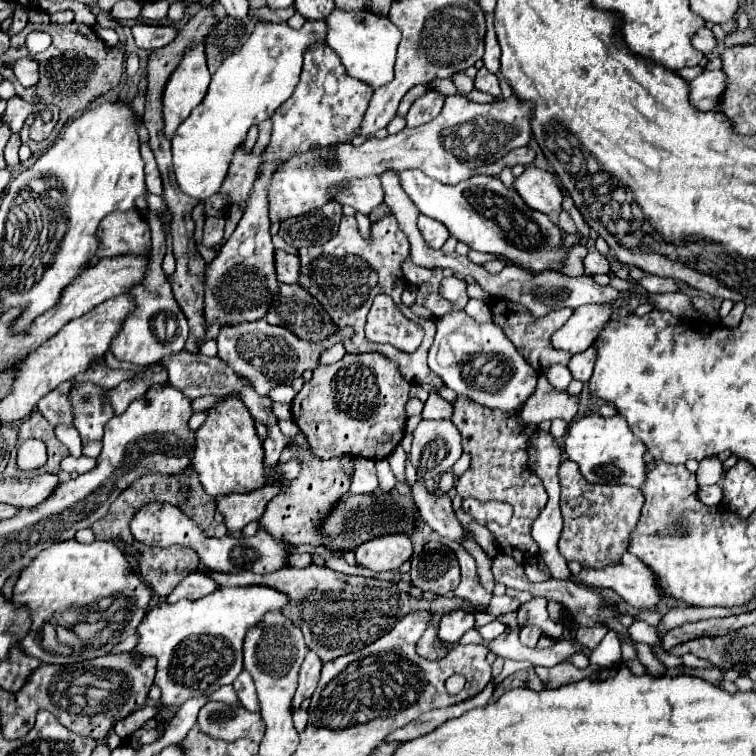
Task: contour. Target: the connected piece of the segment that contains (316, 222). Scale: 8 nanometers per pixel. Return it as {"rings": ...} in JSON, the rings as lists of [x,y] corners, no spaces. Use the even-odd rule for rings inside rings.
{"rings":[[[330,202],[324,208],[314,212],[306,212],[302,216],[294,216],[294,220],[286,220],[280,224],[280,236],[296,248],[310,244],[324,244],[338,232],[338,224],[342,218],[342,204]]]}

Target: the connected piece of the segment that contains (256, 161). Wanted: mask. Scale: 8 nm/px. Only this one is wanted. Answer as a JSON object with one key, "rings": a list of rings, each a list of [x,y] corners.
{"rings":[[[244,146],[234,150],[228,174],[226,174],[218,194],[228,196],[232,200],[232,204],[236,204],[244,210],[246,200],[252,194],[254,182],[260,176],[260,164],[262,164],[262,156],[254,154],[252,150],[246,152]]]}

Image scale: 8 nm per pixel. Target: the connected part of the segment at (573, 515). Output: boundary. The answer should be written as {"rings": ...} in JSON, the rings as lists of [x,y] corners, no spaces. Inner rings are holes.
{"rings":[[[572,460],[560,464],[560,508],[564,518],[564,528],[558,540],[558,550],[566,562],[580,562],[584,568],[606,568],[618,564],[622,554],[630,546],[632,530],[640,520],[640,508],[644,504],[644,494],[632,486],[608,486],[590,484],[580,474]]]}

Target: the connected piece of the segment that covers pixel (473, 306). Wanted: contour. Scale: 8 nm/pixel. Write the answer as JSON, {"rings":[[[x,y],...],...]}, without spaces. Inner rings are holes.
{"rings":[[[469,299],[464,311],[479,323],[492,322],[489,306],[478,299]]]}

